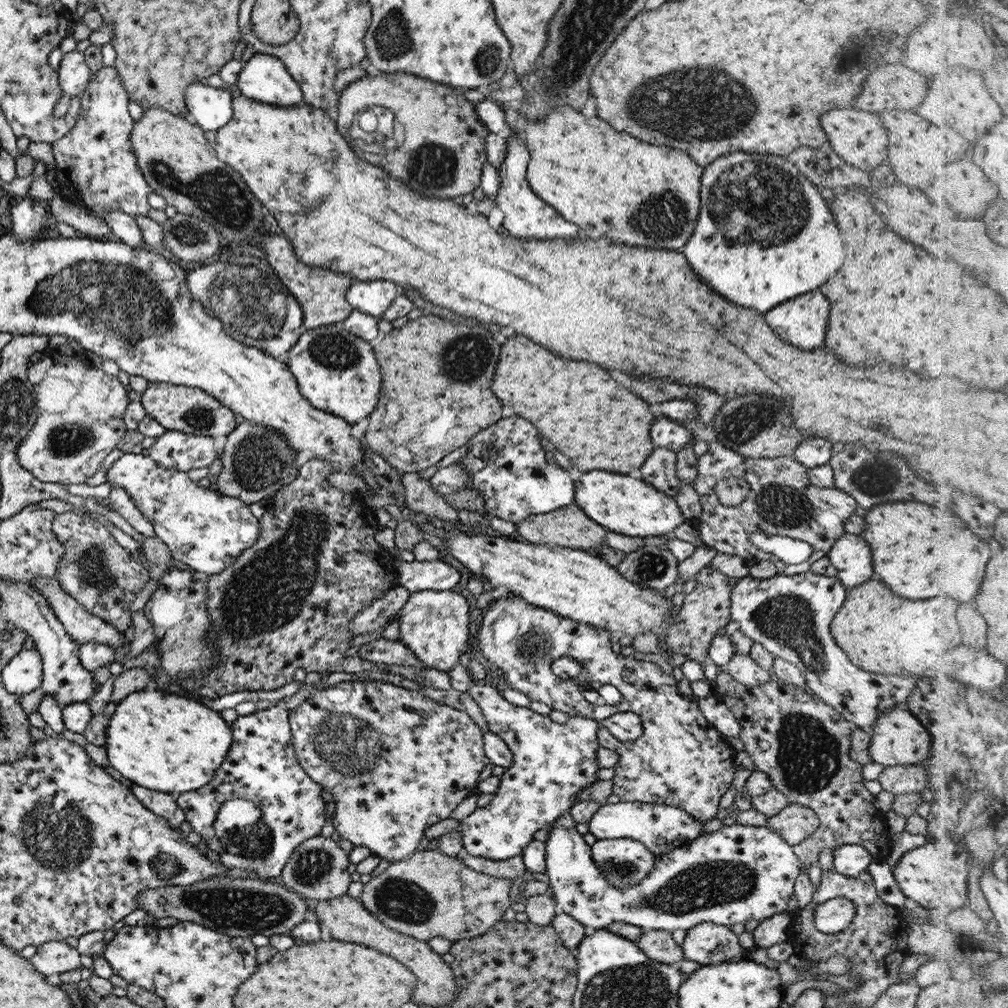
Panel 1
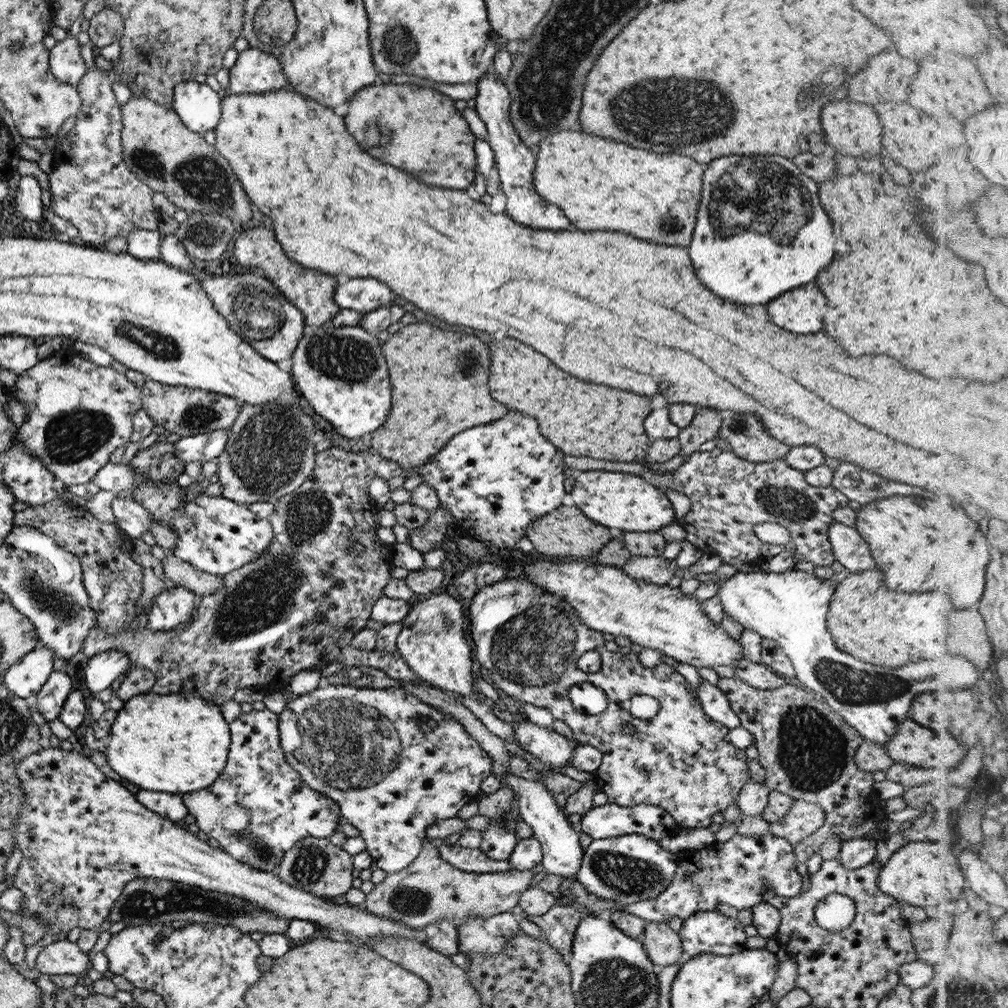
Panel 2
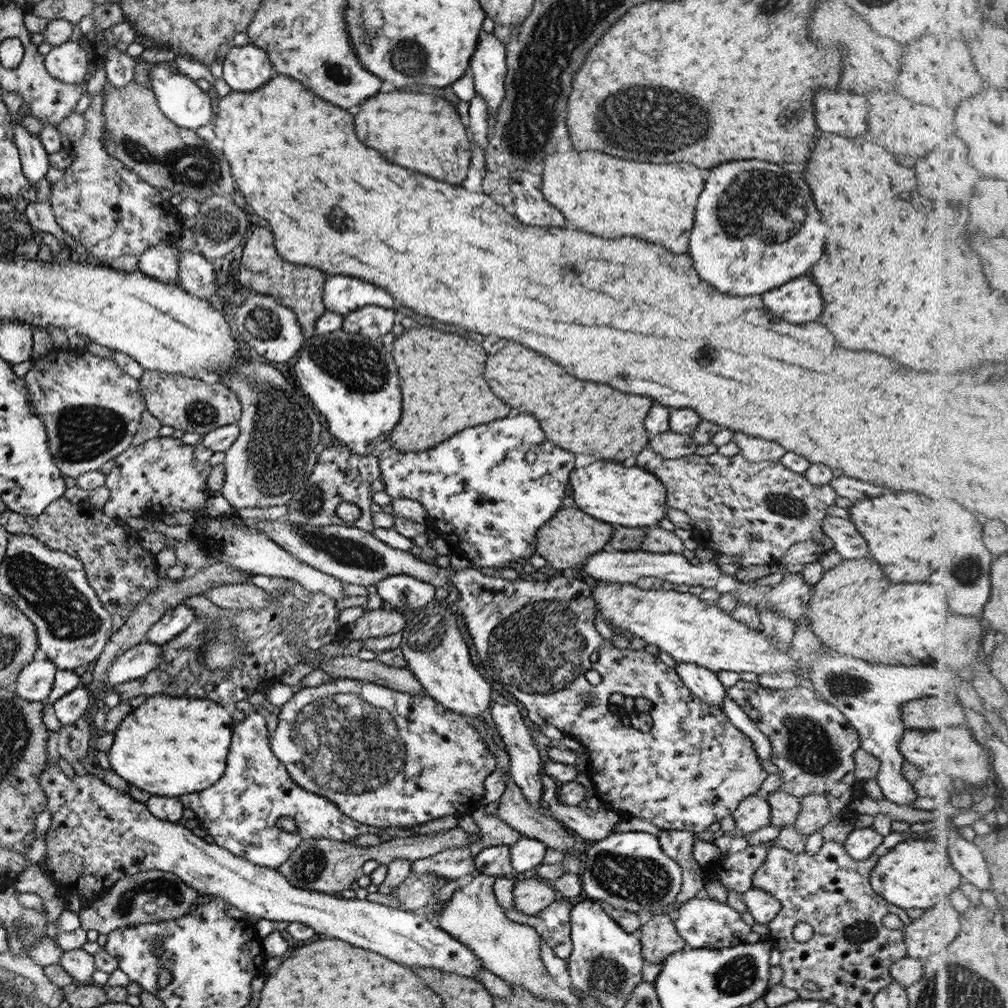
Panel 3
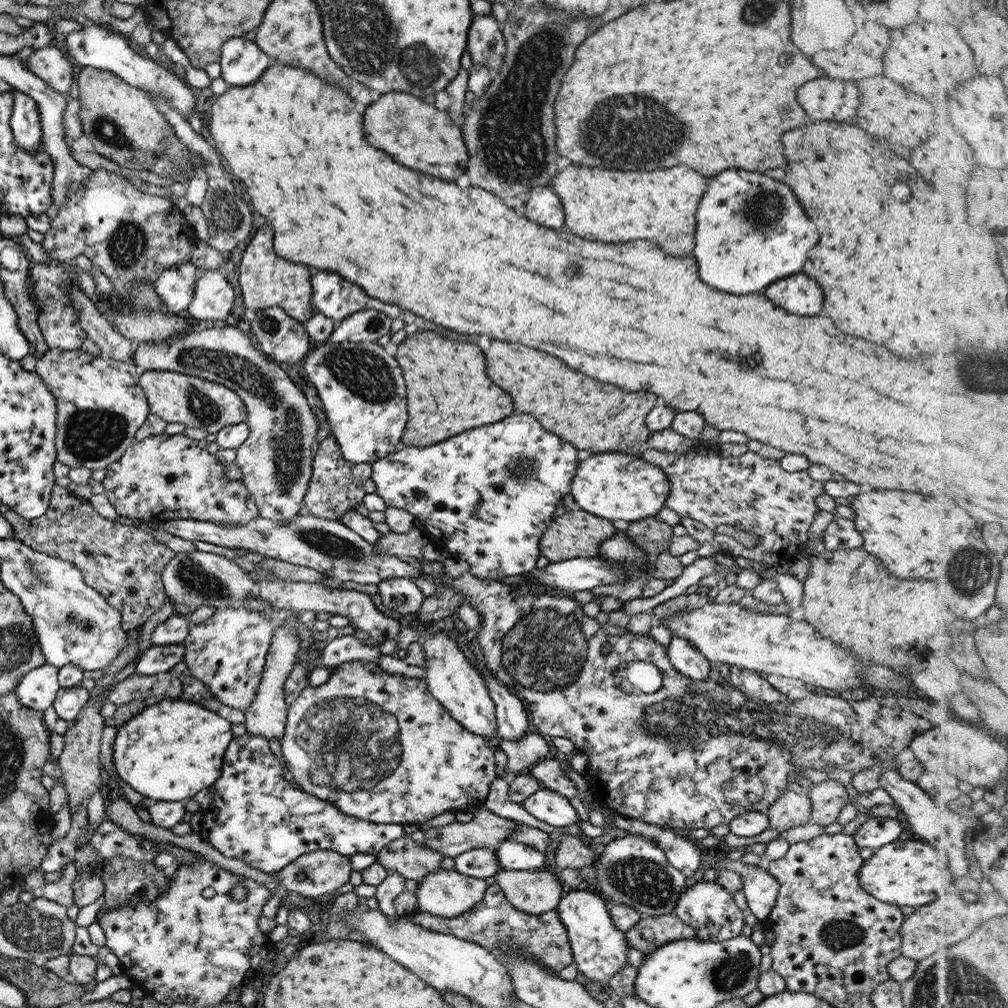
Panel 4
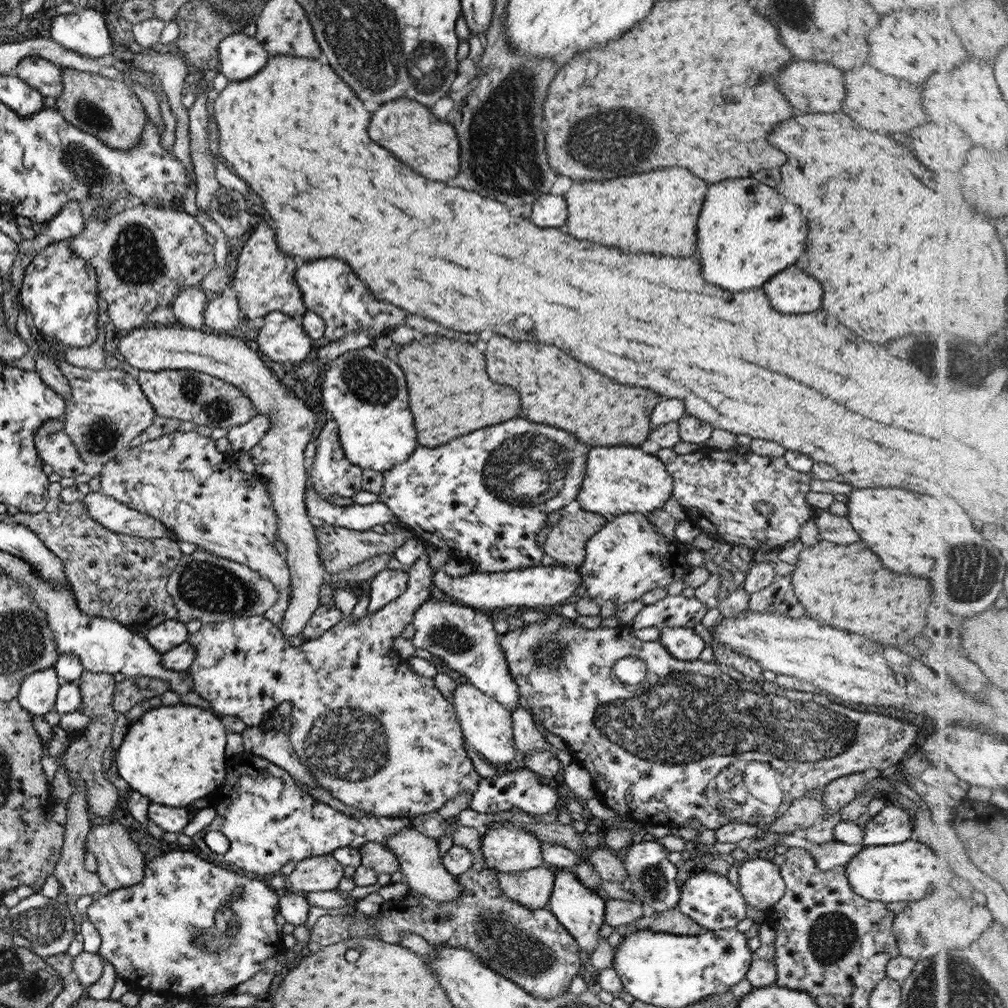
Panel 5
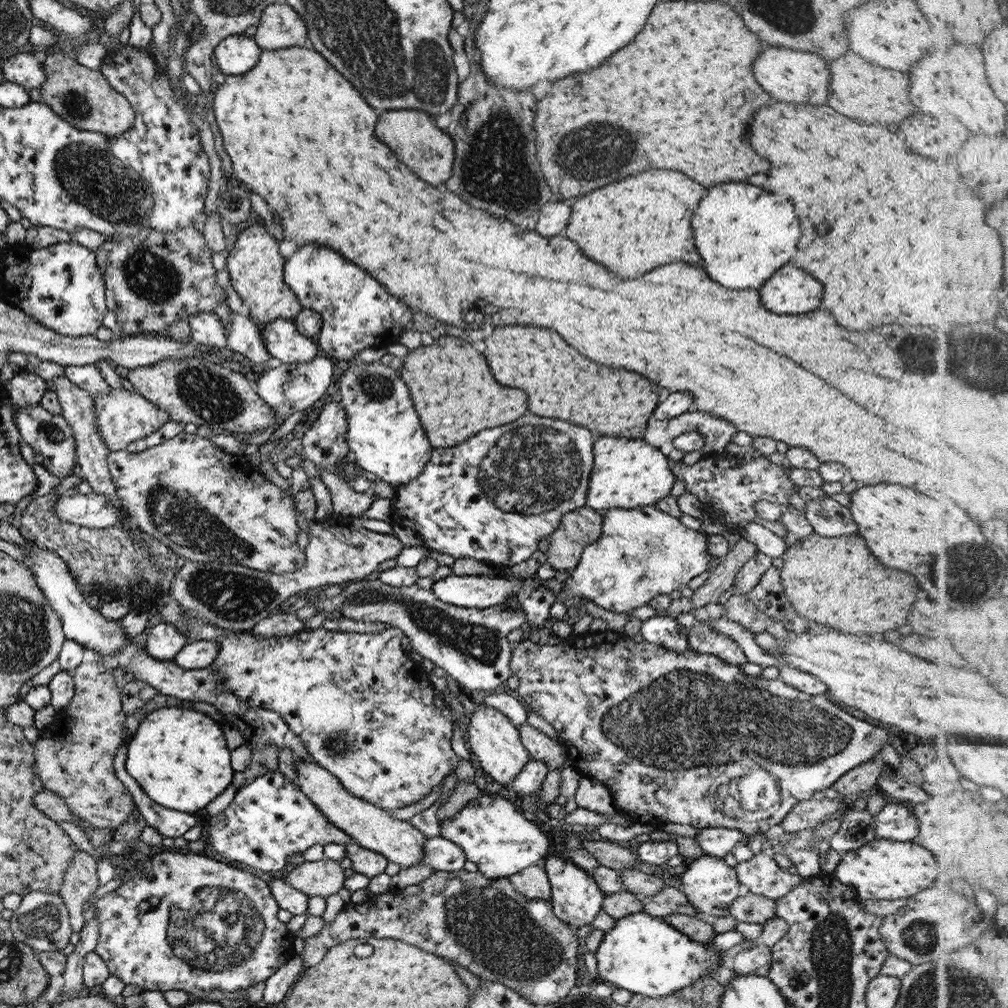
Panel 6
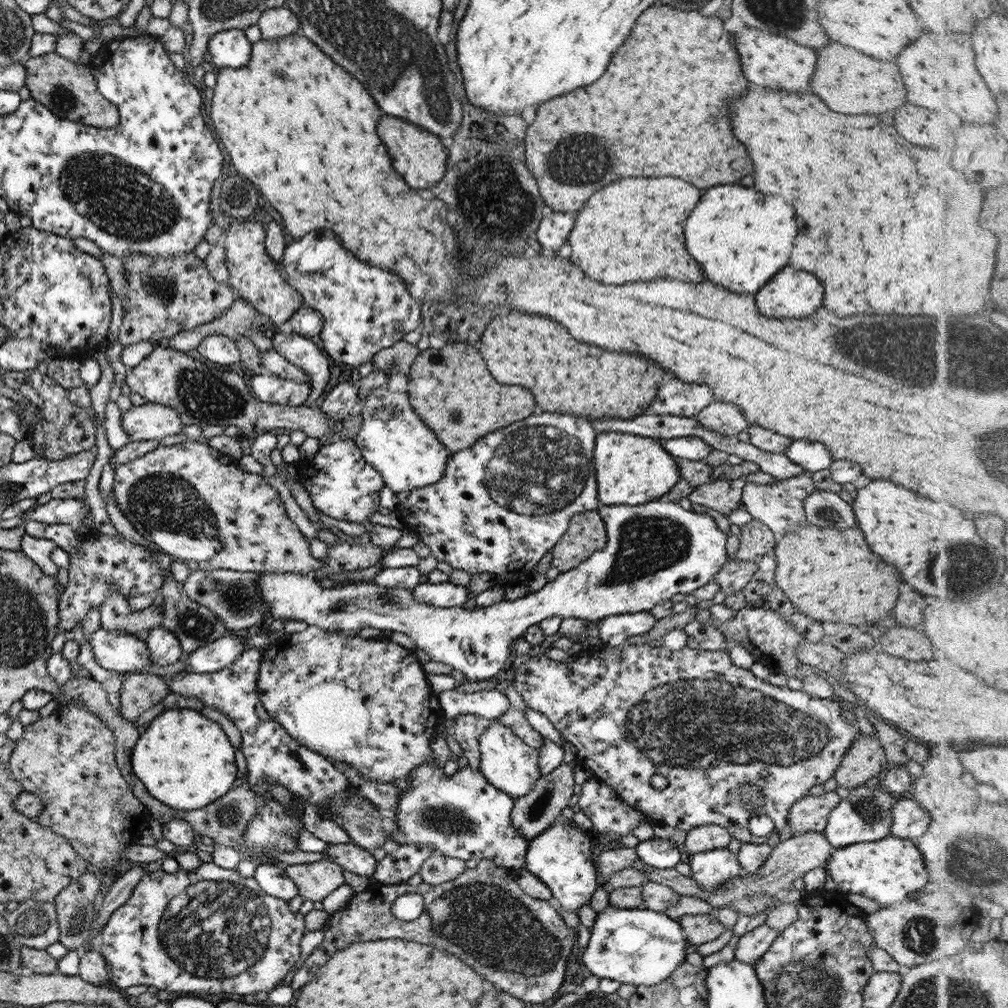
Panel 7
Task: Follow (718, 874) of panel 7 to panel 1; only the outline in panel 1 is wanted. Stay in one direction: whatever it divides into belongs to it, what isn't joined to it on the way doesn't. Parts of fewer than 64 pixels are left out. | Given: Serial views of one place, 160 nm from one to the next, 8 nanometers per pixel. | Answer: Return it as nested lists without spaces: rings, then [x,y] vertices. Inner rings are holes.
[[[699,923],[689,928],[680,947],[683,959],[698,965],[715,965],[743,953],[737,935],[729,927],[713,923]]]

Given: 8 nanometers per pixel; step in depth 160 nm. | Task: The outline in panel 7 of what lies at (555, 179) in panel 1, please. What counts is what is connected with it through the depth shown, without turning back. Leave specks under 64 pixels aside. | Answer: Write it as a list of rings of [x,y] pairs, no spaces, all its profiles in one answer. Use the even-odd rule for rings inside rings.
[[[673,176],[657,178],[623,178],[599,188],[585,206],[573,214],[574,225],[566,242],[571,248],[569,260],[581,268],[589,278],[603,284],[625,284],[637,280],[657,280],[657,278],[677,278],[689,282],[701,282],[701,270],[693,258],[683,248],[683,222],[693,210],[701,192],[691,184],[677,180]]]

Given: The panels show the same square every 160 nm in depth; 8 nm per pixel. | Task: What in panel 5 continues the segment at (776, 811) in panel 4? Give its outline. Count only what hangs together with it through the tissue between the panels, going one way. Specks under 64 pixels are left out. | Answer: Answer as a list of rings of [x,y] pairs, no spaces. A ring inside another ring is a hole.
[[[799,798],[790,802],[789,808],[768,825],[770,834],[792,833],[798,828],[807,828],[818,823],[824,814],[824,806],[819,798]]]

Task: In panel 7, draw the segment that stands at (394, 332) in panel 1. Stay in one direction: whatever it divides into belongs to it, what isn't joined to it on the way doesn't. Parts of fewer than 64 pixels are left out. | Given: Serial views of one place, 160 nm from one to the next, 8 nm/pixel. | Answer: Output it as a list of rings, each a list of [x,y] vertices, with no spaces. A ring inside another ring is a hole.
[[[451,341],[444,347],[428,348],[421,351],[413,361],[406,380],[407,397],[415,414],[434,432],[440,443],[451,453],[469,448],[475,440],[493,432],[497,428],[509,426],[517,420],[531,416],[535,410],[533,396],[521,386],[505,386],[489,376],[483,358],[469,344],[457,344]]]

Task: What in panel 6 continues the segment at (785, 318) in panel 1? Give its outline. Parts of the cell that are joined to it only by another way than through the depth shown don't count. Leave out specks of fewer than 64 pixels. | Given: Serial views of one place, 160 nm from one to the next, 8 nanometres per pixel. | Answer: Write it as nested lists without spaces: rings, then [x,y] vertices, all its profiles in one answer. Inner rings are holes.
[[[781,266],[761,288],[761,306],[777,314],[801,314],[815,310],[821,300],[821,284],[799,268]]]

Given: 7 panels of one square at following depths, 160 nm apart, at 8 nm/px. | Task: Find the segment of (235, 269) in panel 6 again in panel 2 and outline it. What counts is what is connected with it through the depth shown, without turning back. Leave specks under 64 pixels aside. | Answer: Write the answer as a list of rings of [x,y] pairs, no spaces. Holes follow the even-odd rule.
[[[265,228],[245,229],[245,232],[236,234],[232,241],[232,256],[239,262],[239,266],[245,270],[259,272],[260,276],[268,278],[273,286],[302,312],[304,324],[307,326],[321,326],[325,321],[330,321],[341,310],[332,299],[334,288],[338,284],[338,278],[326,275],[321,271],[307,269],[291,261],[281,250],[280,244],[275,240],[271,230]]]

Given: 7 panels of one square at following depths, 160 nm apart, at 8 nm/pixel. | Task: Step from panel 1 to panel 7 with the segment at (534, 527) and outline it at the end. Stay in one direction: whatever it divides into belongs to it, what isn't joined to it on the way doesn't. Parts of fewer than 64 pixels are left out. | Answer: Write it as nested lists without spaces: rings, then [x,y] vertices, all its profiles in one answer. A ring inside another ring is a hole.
[[[596,511],[581,512],[568,520],[568,527],[562,533],[561,538],[550,550],[552,554],[550,566],[557,568],[559,573],[567,572],[581,561],[585,560],[591,552],[601,549],[606,543],[606,532],[603,521]]]

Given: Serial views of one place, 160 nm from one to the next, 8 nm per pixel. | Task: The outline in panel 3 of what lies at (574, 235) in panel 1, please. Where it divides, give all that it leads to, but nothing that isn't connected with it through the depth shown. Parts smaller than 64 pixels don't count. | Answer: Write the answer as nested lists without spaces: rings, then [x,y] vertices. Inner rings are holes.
[[[481,31],[468,60],[474,91],[488,106],[489,122],[503,98],[503,83],[507,72],[503,45],[493,33]],[[512,170],[508,187],[514,204],[513,216],[519,222],[535,227],[565,226],[564,216],[544,199],[541,181],[540,175]]]

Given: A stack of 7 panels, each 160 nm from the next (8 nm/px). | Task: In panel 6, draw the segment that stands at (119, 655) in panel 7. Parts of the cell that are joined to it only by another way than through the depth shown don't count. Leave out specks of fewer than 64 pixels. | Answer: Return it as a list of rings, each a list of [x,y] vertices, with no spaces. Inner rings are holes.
[[[36,544],[30,549],[19,547],[31,558],[28,567],[34,572],[35,580],[45,595],[47,604],[59,616],[62,623],[62,632],[66,640],[77,642],[83,649],[91,650],[98,655],[114,654],[123,647],[123,640],[127,641],[127,634],[123,634],[121,626],[115,620],[106,620],[98,611],[89,608],[81,597],[79,589],[75,587],[71,575],[67,572],[65,562],[52,550]]]

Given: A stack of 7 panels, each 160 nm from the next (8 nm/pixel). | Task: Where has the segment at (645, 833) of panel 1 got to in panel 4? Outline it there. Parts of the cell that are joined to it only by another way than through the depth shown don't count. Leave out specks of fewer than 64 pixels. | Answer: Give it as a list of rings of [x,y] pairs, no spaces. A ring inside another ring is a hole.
[[[547,787],[533,792],[520,805],[533,818],[557,828],[572,830],[580,822],[569,801]]]

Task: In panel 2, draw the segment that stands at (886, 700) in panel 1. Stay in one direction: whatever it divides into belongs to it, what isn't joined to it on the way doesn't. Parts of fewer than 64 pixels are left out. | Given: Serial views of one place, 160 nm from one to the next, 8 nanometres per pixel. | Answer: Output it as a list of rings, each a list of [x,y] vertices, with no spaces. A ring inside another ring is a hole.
[[[793,568],[788,569],[781,574],[777,573],[763,573],[761,571],[753,573],[735,573],[729,578],[721,579],[719,583],[719,588],[716,593],[718,602],[722,608],[722,612],[725,616],[729,616],[731,620],[735,620],[735,623],[742,626],[742,628],[747,628],[747,630],[753,630],[757,636],[761,639],[771,640],[771,642],[777,644],[783,653],[787,655],[787,658],[790,660],[791,667],[794,671],[794,678],[797,679],[805,690],[813,691],[817,693],[822,700],[827,703],[851,728],[854,728],[865,741],[873,743],[873,745],[885,745],[889,739],[894,735],[894,732],[897,730],[897,725],[907,718],[907,713],[910,707],[910,702],[913,700],[914,696],[921,694],[925,691],[931,690],[957,690],[957,689],[971,689],[974,684],[979,682],[980,678],[985,679],[985,676],[979,676],[977,672],[977,666],[967,660],[966,655],[963,653],[960,656],[952,657],[951,659],[943,659],[943,662],[933,662],[932,660],[925,660],[925,662],[917,661],[915,664],[905,664],[901,668],[881,668],[879,666],[873,666],[873,664],[865,664],[862,660],[857,660],[854,656],[850,654],[843,653],[841,650],[838,650],[831,639],[831,635],[827,631],[827,612],[829,612],[829,600],[831,600],[833,589],[835,585],[839,582],[840,576],[834,576],[831,579],[819,579],[813,574],[807,574],[804,571],[794,570]]]

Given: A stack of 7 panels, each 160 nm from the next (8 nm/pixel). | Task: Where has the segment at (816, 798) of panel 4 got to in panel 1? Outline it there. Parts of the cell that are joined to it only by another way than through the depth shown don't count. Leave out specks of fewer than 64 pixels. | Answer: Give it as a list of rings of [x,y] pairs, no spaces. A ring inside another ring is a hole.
[[[788,803],[775,816],[766,819],[765,827],[773,829],[790,847],[803,842],[820,824],[817,815],[803,805]]]

